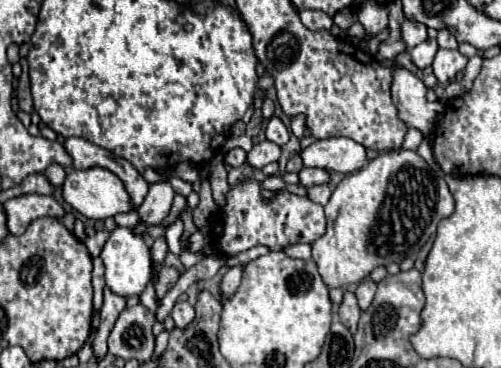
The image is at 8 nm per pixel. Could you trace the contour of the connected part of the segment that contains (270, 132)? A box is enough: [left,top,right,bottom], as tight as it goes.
[265,117,289,147]

